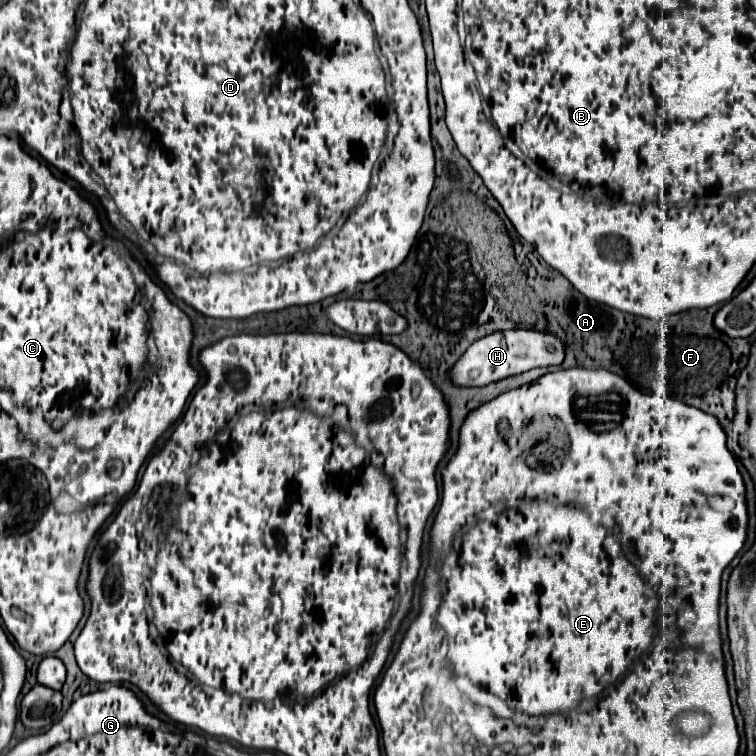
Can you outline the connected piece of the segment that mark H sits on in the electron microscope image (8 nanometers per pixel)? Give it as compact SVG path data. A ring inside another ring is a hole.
M516 328L516 330L496 332L494 336L486 336L474 342L466 350L464 358L460 358L452 368L452 382L456 386L484 386L514 374L522 374L536 366L558 366L562 364L562 360L564 360L564 348L556 336L536 330Z

